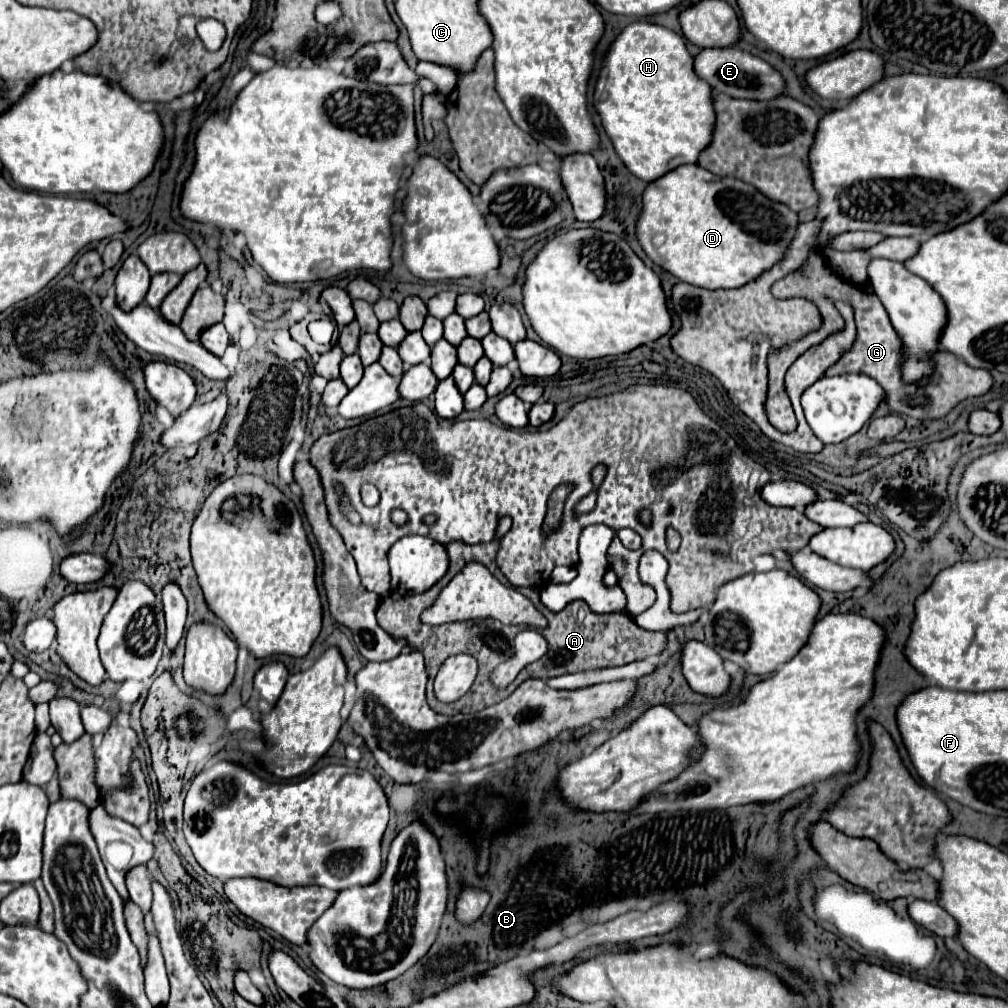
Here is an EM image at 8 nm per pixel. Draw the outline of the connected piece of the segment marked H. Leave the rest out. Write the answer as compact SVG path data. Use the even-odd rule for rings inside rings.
M648 21L628 25L612 43L596 83L594 105L620 159L636 177L646 183L660 179L662 175L670 173L670 169L680 165L698 163L700 153L710 147L716 129L714 91L694 73L694 55L688 51L686 39L672 29Z

